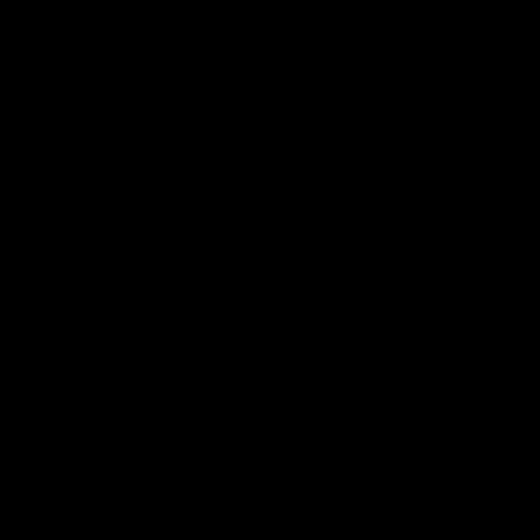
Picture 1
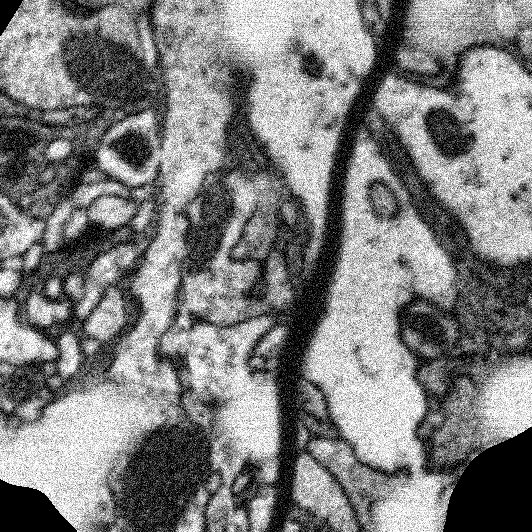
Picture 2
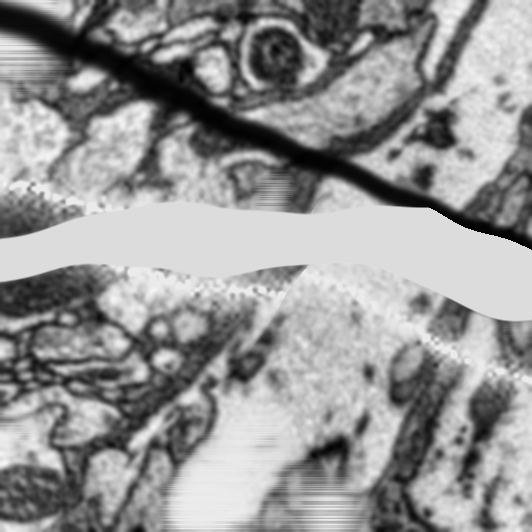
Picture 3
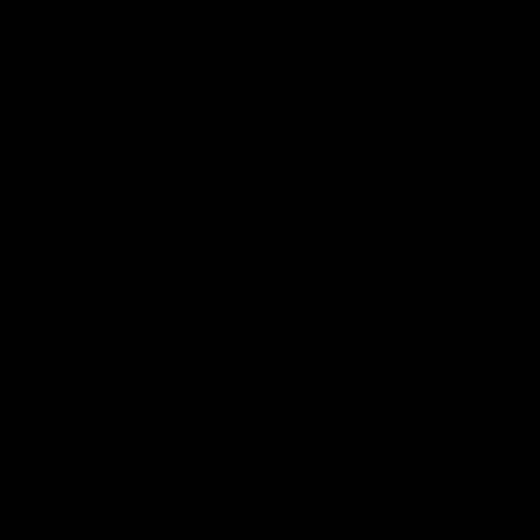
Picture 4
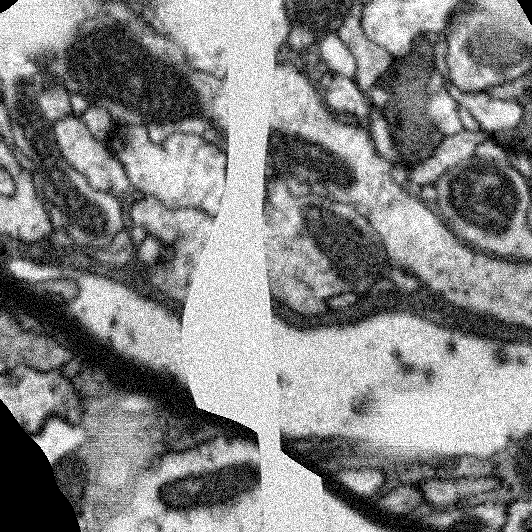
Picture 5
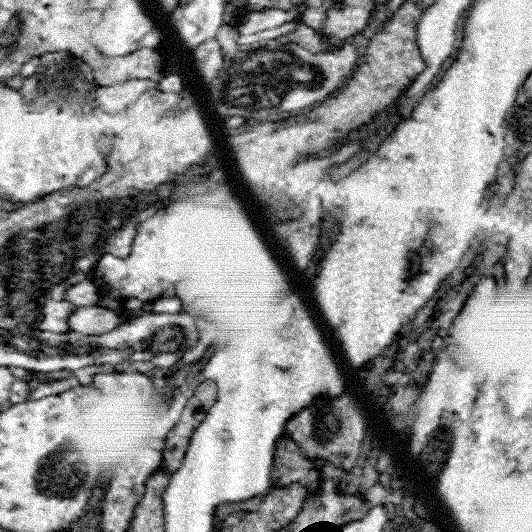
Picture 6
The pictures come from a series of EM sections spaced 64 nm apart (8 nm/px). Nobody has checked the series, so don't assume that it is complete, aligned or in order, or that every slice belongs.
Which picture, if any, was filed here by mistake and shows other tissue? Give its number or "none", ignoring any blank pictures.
none

